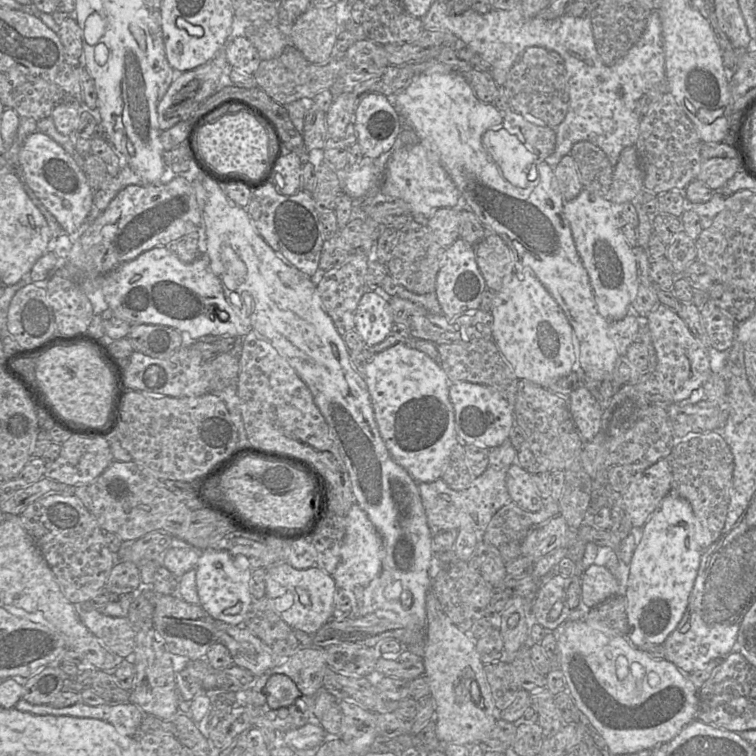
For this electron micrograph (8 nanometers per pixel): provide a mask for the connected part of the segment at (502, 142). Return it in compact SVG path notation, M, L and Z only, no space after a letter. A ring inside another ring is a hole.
M500 124L493 126L483 134L482 143L507 181L519 188L527 188L529 186L528 168L533 164L537 165L540 160L527 149L517 136L510 134Z

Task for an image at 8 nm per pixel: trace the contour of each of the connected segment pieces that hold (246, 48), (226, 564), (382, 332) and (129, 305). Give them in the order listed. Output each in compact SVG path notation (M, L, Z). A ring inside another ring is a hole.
M245 36L232 38L225 45L225 59L230 68L254 75L261 59L253 43Z
M205 549L199 553L196 570L196 588L199 605L214 620L233 626L242 626L253 598L249 589L252 569L247 557L233 555L227 550Z
M366 291L356 308L354 330L364 343L374 346L382 342L394 324L388 300L374 291Z
M158 246L101 277L100 287L109 308L130 324L163 325L187 332L192 339L203 335L244 337L252 330L250 318L240 318L227 303L206 255L185 263L166 246Z

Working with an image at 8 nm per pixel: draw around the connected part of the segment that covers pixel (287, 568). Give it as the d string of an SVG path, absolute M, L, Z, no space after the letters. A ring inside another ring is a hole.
M287 562L266 569L265 597L291 628L313 635L333 619L336 584L332 575L316 566L296 569Z

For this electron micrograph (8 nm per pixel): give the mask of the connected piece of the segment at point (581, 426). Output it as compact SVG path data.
M579 386L568 398L569 410L583 442L596 436L601 427L603 411L584 386Z

